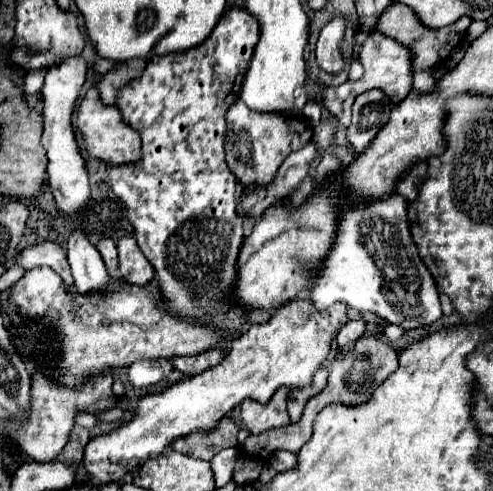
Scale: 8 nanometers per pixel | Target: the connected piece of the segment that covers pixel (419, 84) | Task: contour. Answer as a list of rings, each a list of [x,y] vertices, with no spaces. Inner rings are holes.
[[[426,69],[426,71],[414,71],[414,83],[412,83],[412,89],[416,89],[416,91],[434,91],[432,69]]]

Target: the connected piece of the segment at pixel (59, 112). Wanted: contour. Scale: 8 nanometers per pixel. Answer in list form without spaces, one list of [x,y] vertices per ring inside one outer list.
[[[78,55],[78,57],[70,57],[70,59],[50,67],[46,71],[46,81],[42,87],[42,95],[44,95],[42,145],[48,153],[48,185],[54,193],[60,215],[66,221],[76,219],[82,213],[82,207],[90,199],[88,169],[86,169],[86,161],[80,153],[80,147],[76,143],[76,135],[74,135],[74,127],[72,127],[72,113],[74,113],[76,99],[80,95],[84,81],[86,81],[86,61]]]

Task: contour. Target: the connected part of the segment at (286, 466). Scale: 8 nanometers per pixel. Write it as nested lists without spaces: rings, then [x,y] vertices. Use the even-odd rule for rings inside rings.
[[[285,450],[277,451],[268,459],[268,464],[277,473],[293,469],[296,467],[297,456]]]

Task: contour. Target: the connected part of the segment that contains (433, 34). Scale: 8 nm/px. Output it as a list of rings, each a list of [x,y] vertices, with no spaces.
[[[392,3],[392,5],[386,9],[386,13],[380,17],[380,21],[378,21],[378,31],[382,31],[384,35],[388,35],[388,37],[392,37],[392,39],[404,43],[406,47],[410,47],[410,51],[412,51],[412,61],[414,61],[414,69],[420,69],[420,67],[434,67],[438,61],[446,59],[448,53],[450,53],[456,45],[462,43],[462,39],[464,39],[466,29],[468,29],[470,23],[472,23],[470,17],[460,17],[456,23],[452,23],[452,25],[448,25],[448,27],[430,29],[430,27],[426,27],[426,25],[420,23],[420,19],[416,17],[416,13],[414,13],[408,5],[404,5],[404,3]]]

